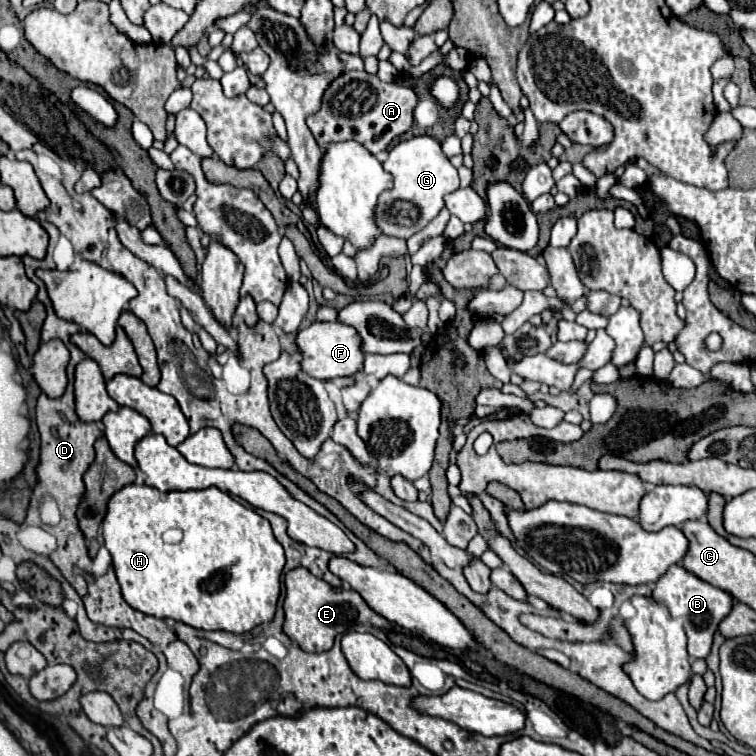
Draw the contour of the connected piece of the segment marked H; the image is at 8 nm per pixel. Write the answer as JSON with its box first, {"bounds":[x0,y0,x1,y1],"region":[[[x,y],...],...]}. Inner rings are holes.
{"bounds":[101,485,285,633],"region":[[[125,485],[109,501],[101,533],[103,545],[113,557],[113,569],[123,599],[145,615],[175,619],[195,629],[219,629],[229,633],[251,631],[261,623],[269,623],[275,615],[285,565],[283,547],[273,537],[267,519],[217,487],[161,493],[149,485]]]}

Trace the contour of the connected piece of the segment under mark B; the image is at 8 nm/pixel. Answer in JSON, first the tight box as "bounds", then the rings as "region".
{"bounds":[653,565,735,659],"region":[[[671,565],[669,567],[669,571],[655,583],[653,599],[665,603],[669,613],[681,621],[681,625],[687,633],[687,639],[689,639],[689,643],[687,643],[689,655],[701,657],[701,659],[705,659],[711,653],[713,635],[717,633],[719,623],[729,615],[729,611],[735,605],[735,599],[731,593],[705,583],[703,579],[689,573],[683,565]]]}

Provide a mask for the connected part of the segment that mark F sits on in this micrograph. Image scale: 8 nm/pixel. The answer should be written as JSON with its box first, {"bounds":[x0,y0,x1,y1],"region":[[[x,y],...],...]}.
{"bounds":[297,321,363,379],"region":[[[315,321],[309,327],[299,329],[297,333],[297,345],[301,349],[303,361],[301,367],[307,375],[315,379],[333,379],[333,377],[351,377],[363,369],[363,351],[361,351],[361,337],[359,333],[339,321],[333,323],[321,323]]]}

